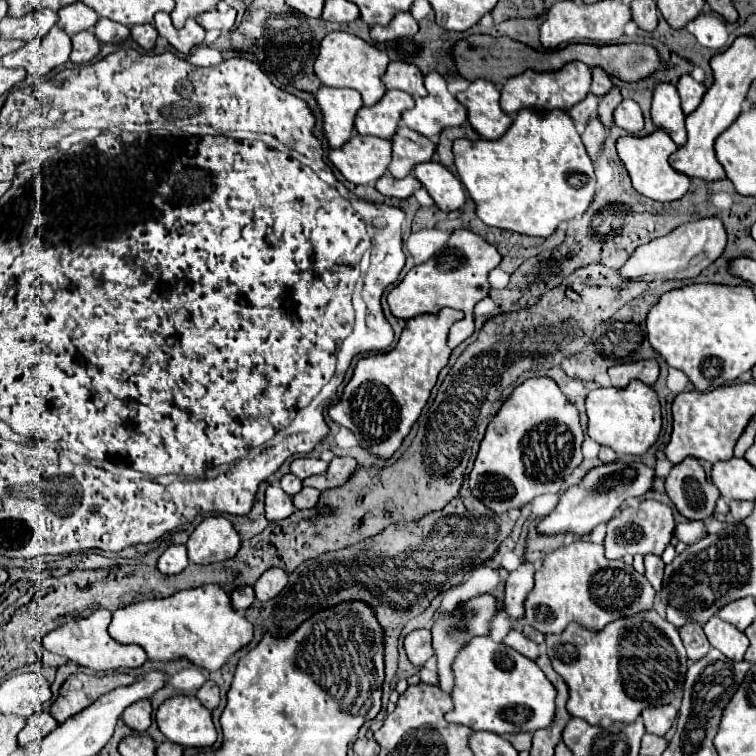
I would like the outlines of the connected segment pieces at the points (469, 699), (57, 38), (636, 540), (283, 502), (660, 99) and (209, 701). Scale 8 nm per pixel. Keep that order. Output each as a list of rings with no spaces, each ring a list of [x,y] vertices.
[[[481,636],[469,642],[453,662],[455,686],[451,692],[453,710],[447,712],[449,722],[465,724],[473,730],[491,730],[497,734],[537,732],[551,726],[555,718],[557,688],[547,680],[543,670],[523,654]]]
[[[53,26],[45,36],[27,42],[17,52],[11,52],[3,58],[7,68],[25,68],[27,75],[45,76],[53,68],[69,62],[71,38],[59,26]]]
[[[641,500],[637,508],[623,508],[611,522],[607,522],[607,536],[605,536],[605,556],[609,560],[623,558],[625,554],[663,554],[665,546],[673,536],[673,514],[667,504],[657,500]]]
[[[271,484],[265,492],[265,516],[271,522],[283,520],[287,516],[291,516],[295,510],[291,496],[279,486],[279,484]]]
[[[659,82],[653,90],[651,102],[651,118],[657,128],[663,128],[671,134],[677,146],[683,146],[687,140],[685,132],[685,114],[681,110],[681,102],[677,96],[677,88],[673,84]]]
[[[207,680],[207,682],[199,688],[199,692],[197,692],[197,700],[199,700],[205,708],[209,708],[209,710],[217,708],[217,704],[219,704],[219,686],[217,686],[215,682]]]

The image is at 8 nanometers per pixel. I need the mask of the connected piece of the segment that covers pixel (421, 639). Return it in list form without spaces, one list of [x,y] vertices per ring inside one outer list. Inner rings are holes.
[[[413,630],[411,634],[407,634],[405,652],[413,666],[423,666],[433,656],[431,632],[429,630]]]

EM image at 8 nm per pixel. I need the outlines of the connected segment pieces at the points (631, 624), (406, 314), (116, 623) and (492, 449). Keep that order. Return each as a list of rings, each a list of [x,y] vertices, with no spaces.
[[[657,612],[611,622],[601,632],[589,632],[583,626],[569,624],[561,634],[547,634],[545,644],[553,670],[569,686],[569,714],[593,726],[603,718],[629,724],[635,722],[641,710],[681,698],[687,654],[677,628]]]
[[[455,230],[449,242],[445,244],[443,254],[427,260],[425,264],[413,266],[407,272],[407,276],[389,292],[387,296],[389,308],[397,318],[405,320],[427,312],[437,312],[443,306],[461,310],[465,318],[453,324],[453,336],[449,336],[449,346],[455,348],[473,334],[473,306],[487,296],[489,292],[487,274],[491,268],[499,266],[499,262],[501,254],[493,244],[485,242],[479,234],[473,234],[471,230]]]
[[[205,584],[199,588],[181,590],[169,598],[161,600],[143,600],[131,606],[119,608],[113,612],[113,620],[109,624],[109,636],[121,644],[139,644],[145,648],[149,660],[177,660],[187,658],[189,662],[215,672],[219,670],[235,652],[245,648],[253,640],[253,626],[241,614],[231,608],[229,594],[215,584]]]
[[[529,378],[517,386],[511,396],[503,402],[497,416],[489,422],[485,438],[481,440],[473,470],[467,476],[471,494],[481,500],[491,512],[503,514],[513,508],[523,508],[541,494],[559,492],[563,482],[581,464],[581,442],[585,434],[579,424],[575,406],[561,394],[559,386],[551,378]]]

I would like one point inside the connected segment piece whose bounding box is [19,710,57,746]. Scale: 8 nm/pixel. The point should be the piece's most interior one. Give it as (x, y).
(41, 723)

